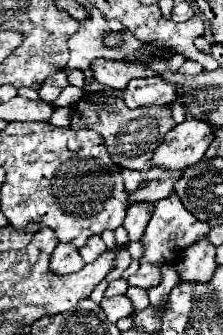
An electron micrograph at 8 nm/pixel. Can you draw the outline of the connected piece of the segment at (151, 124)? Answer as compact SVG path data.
M109 97L105 103L91 103L87 99L81 99L77 105L71 107L71 125L69 127L97 131L99 135L103 135L107 151L119 167L137 169L141 173L147 173L153 165L151 163L153 151L157 149L157 145L161 143L165 133L175 127L175 121L173 121L171 109L167 105L129 109L129 107L125 107L125 101L121 97Z

